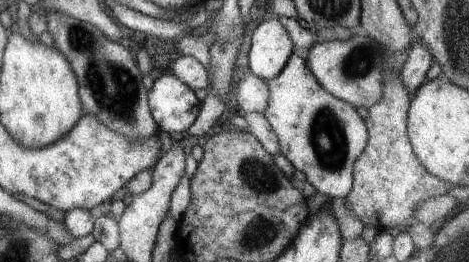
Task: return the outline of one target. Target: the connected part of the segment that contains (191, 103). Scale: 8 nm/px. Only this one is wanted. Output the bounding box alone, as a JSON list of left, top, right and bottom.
[147,73,202,135]

